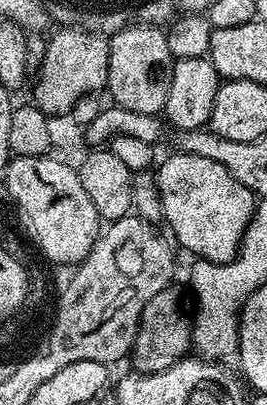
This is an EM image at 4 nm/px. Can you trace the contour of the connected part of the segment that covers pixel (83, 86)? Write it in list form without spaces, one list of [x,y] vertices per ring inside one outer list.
[[[60,28],[55,32],[57,34],[49,40],[48,47],[44,50],[44,63],[40,66],[34,102],[49,116],[68,116],[78,100],[95,95],[107,87],[110,68],[109,39],[71,28]]]

